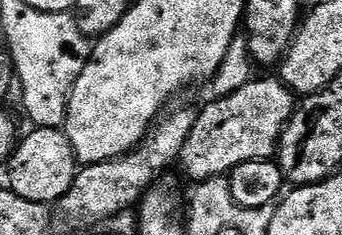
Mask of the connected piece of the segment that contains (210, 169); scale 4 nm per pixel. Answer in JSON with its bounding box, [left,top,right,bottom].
[179,77,295,181]

